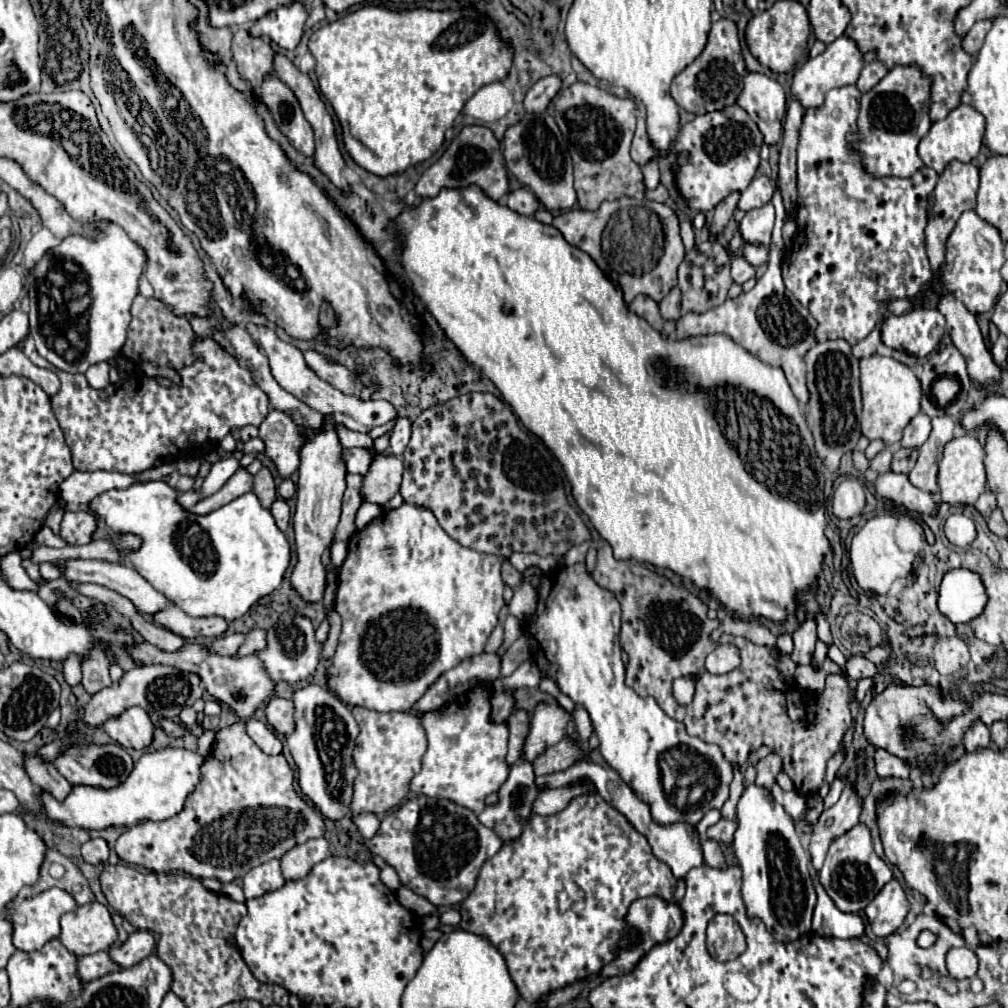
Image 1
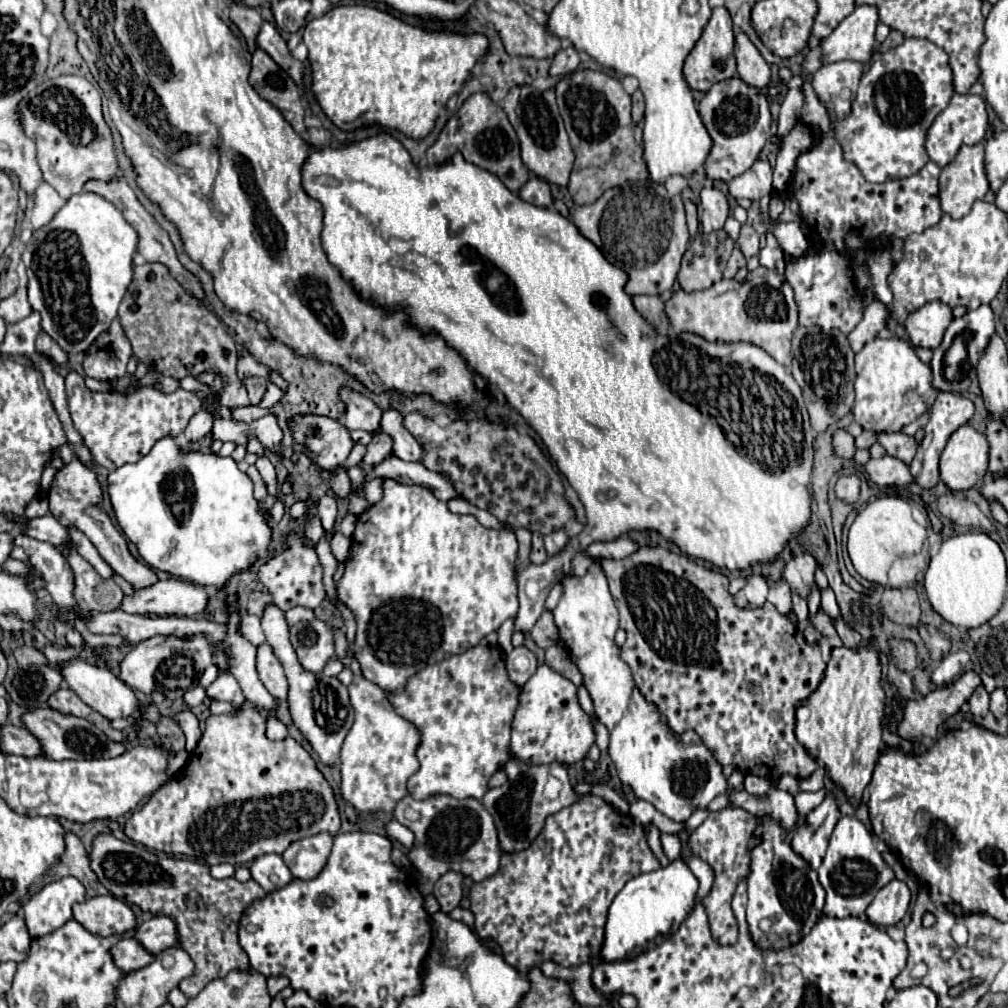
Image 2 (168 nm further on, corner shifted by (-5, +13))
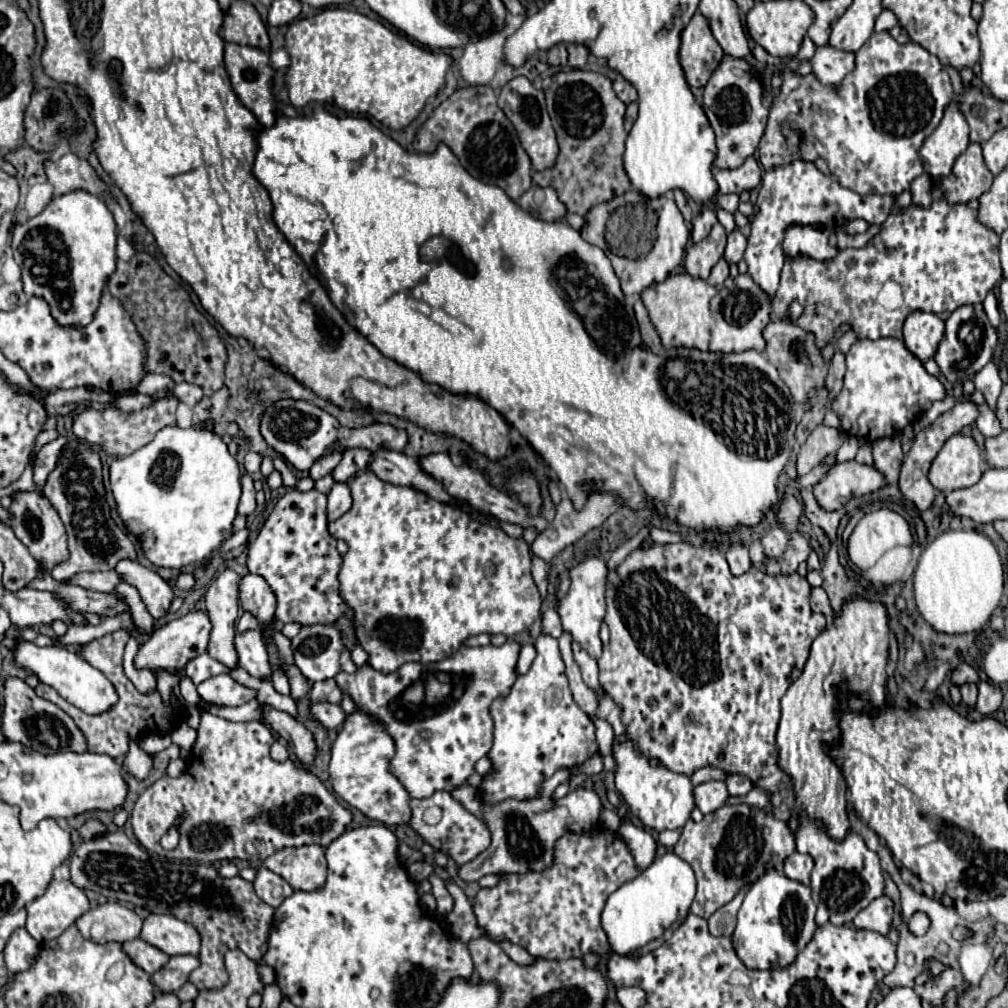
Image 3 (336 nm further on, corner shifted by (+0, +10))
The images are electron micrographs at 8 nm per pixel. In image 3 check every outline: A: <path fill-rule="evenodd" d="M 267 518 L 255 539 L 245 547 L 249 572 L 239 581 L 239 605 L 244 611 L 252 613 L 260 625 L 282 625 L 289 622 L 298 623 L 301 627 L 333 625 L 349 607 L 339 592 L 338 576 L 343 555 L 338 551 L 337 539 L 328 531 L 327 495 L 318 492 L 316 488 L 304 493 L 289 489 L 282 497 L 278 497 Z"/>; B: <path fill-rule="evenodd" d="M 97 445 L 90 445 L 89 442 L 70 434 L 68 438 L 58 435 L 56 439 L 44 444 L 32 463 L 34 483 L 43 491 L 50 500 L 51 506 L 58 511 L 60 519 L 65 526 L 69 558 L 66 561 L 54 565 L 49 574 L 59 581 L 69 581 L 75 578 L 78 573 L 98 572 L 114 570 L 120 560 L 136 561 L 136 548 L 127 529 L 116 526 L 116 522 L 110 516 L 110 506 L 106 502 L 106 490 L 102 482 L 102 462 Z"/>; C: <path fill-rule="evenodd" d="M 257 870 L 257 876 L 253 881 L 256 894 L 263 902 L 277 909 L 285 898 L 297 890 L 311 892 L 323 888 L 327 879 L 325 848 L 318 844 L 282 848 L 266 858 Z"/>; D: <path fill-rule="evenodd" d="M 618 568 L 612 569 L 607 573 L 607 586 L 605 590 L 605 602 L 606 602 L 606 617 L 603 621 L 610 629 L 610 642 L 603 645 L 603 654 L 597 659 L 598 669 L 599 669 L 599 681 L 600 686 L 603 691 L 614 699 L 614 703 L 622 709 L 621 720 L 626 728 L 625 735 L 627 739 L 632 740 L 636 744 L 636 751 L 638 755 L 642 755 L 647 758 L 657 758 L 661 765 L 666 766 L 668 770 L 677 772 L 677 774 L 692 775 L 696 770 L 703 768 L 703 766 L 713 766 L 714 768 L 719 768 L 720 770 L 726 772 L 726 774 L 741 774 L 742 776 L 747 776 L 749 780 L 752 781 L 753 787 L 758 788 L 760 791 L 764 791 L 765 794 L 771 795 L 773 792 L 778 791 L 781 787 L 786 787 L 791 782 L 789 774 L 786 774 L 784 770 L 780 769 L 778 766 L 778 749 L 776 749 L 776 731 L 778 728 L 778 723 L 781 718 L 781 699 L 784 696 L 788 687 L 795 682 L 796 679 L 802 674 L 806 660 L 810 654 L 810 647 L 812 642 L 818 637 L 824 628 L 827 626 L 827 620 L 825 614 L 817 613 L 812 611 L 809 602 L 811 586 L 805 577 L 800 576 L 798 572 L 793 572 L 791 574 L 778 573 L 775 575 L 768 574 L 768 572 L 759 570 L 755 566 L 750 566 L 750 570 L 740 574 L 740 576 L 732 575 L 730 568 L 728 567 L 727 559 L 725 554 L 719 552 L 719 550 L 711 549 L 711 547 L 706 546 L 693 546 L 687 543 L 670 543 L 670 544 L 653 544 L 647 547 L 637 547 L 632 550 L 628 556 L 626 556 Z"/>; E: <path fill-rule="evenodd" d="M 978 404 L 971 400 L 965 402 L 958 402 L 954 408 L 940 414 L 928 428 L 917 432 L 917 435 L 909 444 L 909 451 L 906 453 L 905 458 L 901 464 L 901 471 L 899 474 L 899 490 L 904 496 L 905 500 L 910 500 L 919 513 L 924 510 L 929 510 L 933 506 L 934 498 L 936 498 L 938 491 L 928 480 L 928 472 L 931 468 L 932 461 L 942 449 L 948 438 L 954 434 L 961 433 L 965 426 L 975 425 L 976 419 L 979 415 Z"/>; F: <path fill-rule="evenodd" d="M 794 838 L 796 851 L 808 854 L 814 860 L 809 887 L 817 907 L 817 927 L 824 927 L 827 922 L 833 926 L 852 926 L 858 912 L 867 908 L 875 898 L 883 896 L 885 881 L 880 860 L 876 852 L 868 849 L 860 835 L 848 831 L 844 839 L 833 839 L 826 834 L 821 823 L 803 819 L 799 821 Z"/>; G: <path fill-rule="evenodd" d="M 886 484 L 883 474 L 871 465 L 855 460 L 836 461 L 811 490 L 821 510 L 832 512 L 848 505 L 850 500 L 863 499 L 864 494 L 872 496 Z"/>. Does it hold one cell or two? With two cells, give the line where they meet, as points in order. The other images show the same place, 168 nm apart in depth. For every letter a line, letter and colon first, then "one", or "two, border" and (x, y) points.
A: two, border (249, 571), (259, 573), (273, 593), (275, 598), (274, 620), (276, 622)
B: two, border (67, 438), (59, 453), (56, 465), (47, 474), (47, 478), (40, 488)
C: two, border (261, 866), (264, 865), (277, 873), (295, 890)
D: one
E: one
F: one
G: one

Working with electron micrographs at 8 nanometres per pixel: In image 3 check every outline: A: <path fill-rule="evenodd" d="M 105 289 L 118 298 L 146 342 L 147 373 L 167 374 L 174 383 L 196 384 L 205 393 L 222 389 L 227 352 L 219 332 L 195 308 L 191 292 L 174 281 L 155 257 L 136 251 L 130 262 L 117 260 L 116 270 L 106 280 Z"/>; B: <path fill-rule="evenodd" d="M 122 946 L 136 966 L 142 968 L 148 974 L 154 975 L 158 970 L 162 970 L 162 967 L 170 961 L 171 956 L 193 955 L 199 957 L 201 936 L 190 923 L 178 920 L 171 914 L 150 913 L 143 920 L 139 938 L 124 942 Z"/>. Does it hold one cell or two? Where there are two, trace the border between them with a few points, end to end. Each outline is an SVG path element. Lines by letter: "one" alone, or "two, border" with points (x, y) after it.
A: one
B: two, border (139, 937), (155, 945), (170, 956)

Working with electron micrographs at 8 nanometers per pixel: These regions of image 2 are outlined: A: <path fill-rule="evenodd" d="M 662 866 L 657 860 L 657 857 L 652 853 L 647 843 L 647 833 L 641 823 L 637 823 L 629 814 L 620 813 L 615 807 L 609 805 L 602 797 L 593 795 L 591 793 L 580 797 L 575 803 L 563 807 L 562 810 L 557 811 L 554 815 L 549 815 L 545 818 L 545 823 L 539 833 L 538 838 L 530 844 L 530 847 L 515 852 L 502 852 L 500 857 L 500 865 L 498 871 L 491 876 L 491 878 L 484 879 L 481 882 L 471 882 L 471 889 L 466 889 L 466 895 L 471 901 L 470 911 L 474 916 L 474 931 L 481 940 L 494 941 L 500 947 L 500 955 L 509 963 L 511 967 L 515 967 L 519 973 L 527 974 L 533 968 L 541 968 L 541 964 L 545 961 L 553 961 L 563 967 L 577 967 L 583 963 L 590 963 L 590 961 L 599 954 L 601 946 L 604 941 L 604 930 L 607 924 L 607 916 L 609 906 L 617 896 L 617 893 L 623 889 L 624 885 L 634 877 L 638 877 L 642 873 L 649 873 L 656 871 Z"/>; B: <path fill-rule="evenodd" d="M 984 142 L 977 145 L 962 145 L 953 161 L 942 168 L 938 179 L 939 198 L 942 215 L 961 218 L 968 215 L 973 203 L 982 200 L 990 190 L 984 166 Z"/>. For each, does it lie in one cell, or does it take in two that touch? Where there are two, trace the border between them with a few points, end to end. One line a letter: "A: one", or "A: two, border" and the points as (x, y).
A: one
B: one

